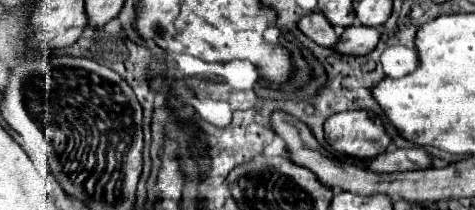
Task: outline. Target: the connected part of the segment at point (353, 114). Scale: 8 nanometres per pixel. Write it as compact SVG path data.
M344 111L328 117L324 123L324 135L332 151L358 161L368 161L384 153L390 145L382 121L366 111Z

